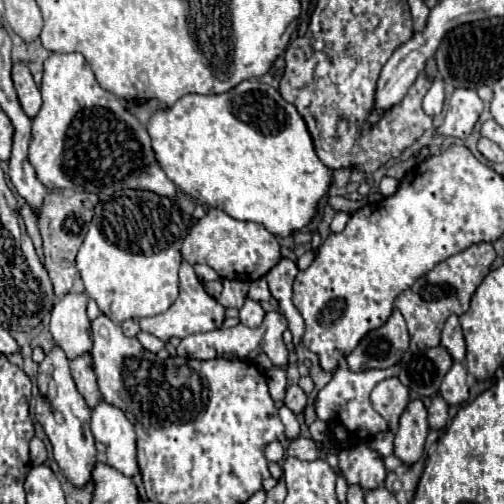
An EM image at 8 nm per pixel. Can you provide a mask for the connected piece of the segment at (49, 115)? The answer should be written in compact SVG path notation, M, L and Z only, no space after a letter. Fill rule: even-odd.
M51 54L45 60L41 94L43 106L33 118L29 162L45 188L85 190L93 194L141 188L169 196L173 206L177 206L177 186L157 164L147 128L121 100L97 84L83 54Z

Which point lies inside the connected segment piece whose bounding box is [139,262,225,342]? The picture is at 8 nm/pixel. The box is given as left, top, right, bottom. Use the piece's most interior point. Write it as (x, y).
(194, 311)

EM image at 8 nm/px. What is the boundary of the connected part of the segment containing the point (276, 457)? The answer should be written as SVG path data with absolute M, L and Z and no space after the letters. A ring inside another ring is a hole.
M269 442L267 444L267 448L265 448L265 456L267 456L267 460L269 462L279 462L279 460L283 460L283 456L285 456L285 448L281 446L281 442Z

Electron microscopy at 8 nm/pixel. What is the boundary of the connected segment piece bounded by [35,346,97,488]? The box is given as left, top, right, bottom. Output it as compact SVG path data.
M55 346L53 352L45 356L45 360L39 364L39 396L35 404L35 418L43 426L51 446L53 446L53 458L63 470L65 478L81 488L91 480L91 472L97 464L97 450L95 450L95 440L89 430L89 418L91 418L91 408L85 404L83 396L77 392L75 382L69 374L69 360L65 352Z

